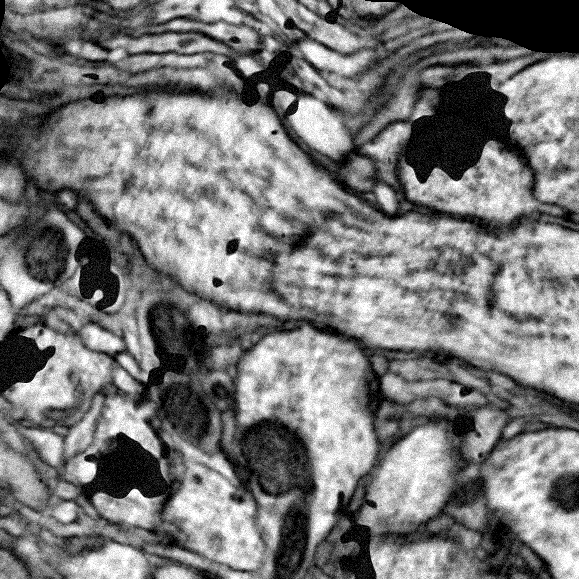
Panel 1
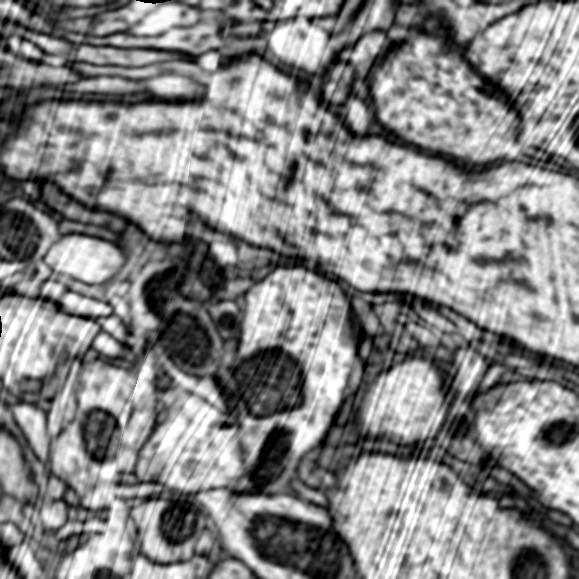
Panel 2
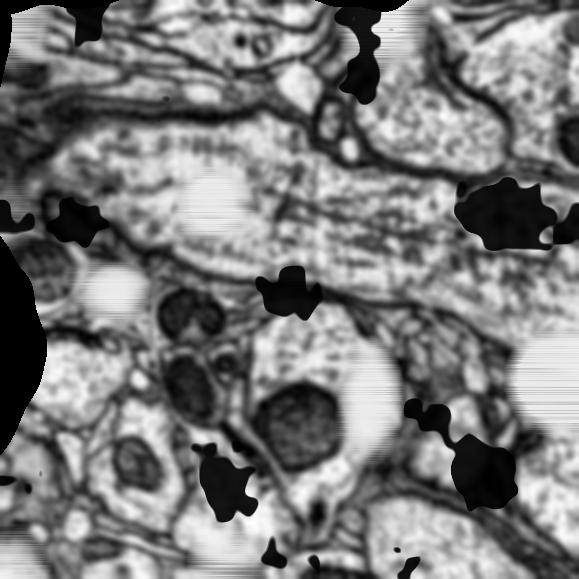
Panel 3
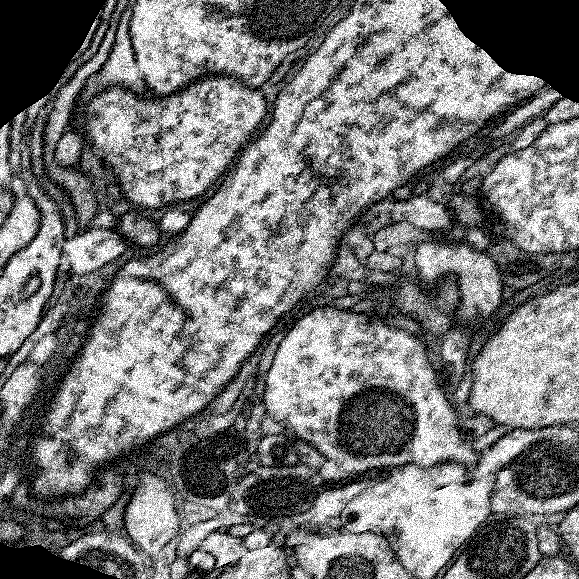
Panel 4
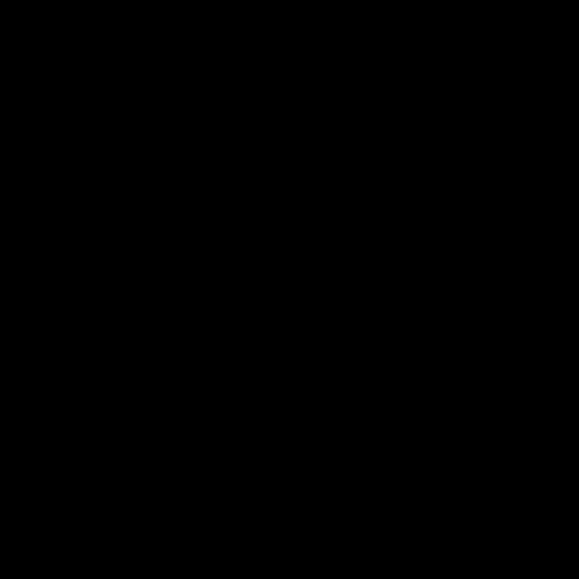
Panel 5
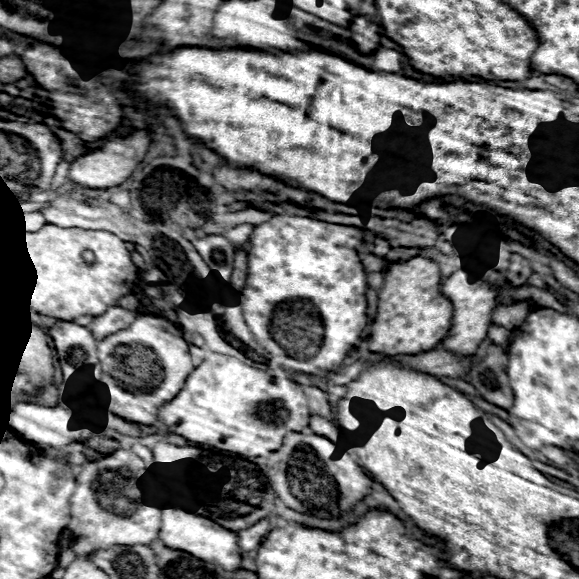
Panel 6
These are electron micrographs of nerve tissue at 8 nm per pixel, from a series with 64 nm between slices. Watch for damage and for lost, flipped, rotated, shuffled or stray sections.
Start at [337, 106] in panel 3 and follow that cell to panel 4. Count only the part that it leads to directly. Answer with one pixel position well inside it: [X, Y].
[138, 229]

